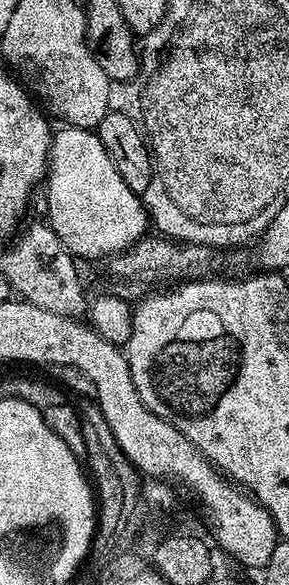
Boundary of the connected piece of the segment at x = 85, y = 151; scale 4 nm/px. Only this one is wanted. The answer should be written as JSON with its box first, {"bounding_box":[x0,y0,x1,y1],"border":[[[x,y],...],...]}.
{"bounding_box":[44,125,148,260],"border":[[[69,125],[59,128],[50,141],[48,174],[44,180],[48,224],[79,260],[105,260],[119,251],[127,251],[148,231],[148,216],[140,196],[124,185],[116,165],[112,165],[112,157],[108,157],[91,128]]]}

